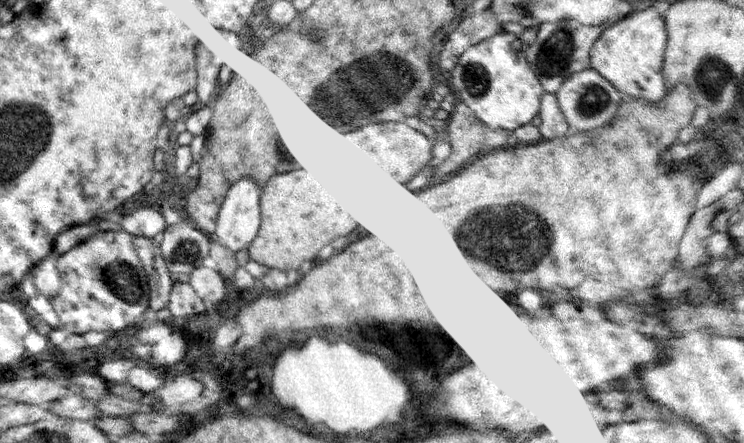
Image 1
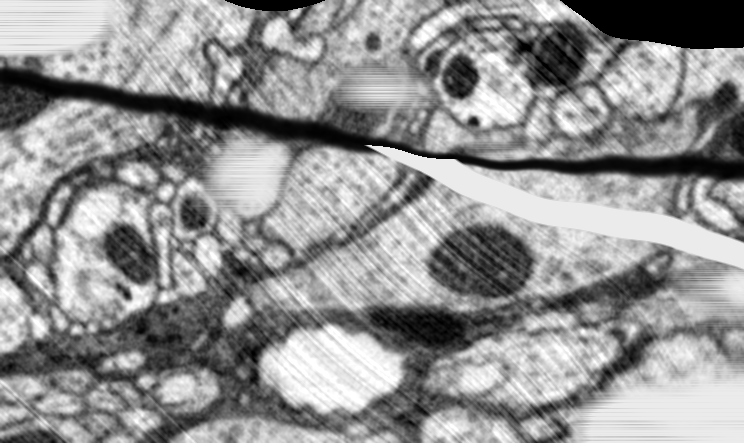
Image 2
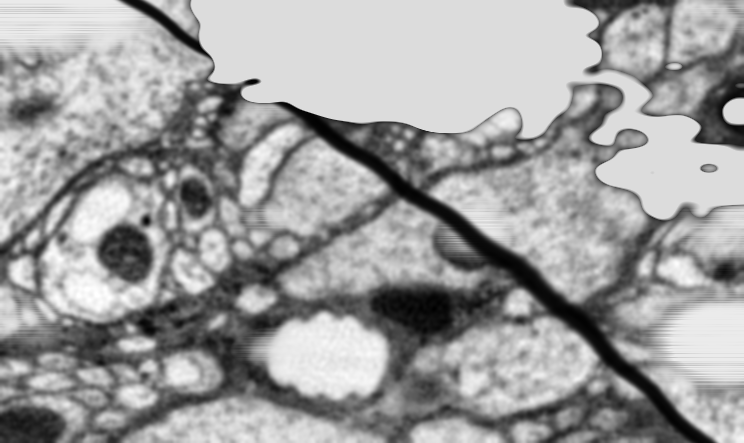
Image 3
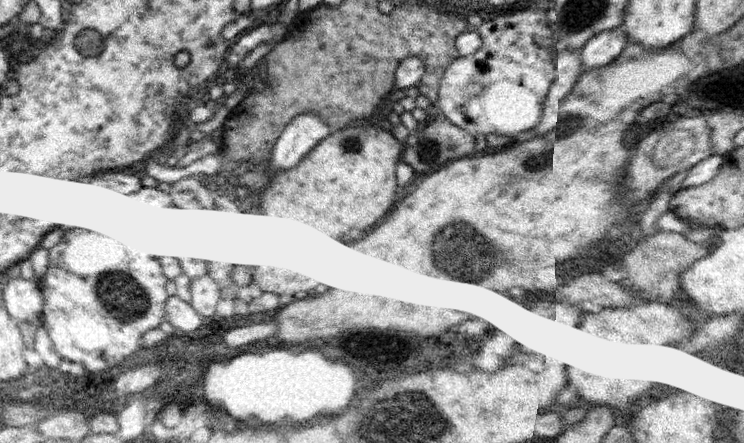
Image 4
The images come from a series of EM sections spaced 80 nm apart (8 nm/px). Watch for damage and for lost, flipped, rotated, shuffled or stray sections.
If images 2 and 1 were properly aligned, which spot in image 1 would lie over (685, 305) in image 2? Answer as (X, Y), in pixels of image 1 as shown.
(685, 318)

